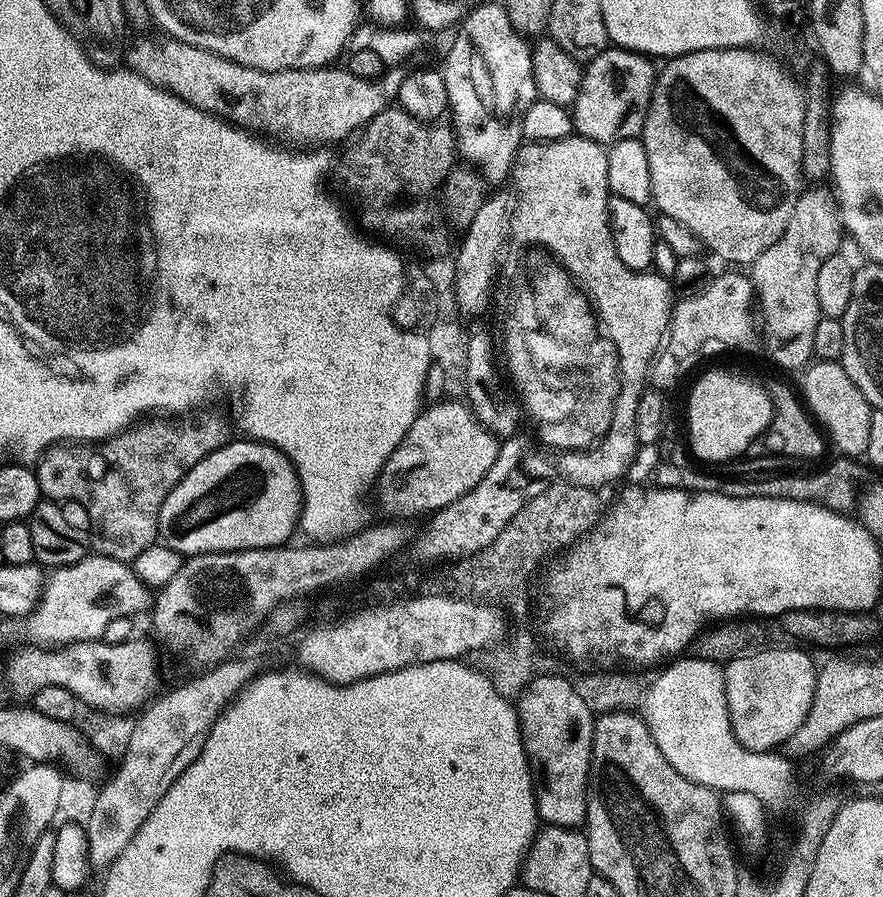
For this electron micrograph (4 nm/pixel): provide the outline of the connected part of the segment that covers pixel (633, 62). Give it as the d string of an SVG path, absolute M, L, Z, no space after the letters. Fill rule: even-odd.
M615 46L608 47L605 52L598 54L594 59L587 61L586 67L583 69L580 78L580 89L576 95L576 100L570 106L570 111L572 114L572 127L574 129L575 135L584 136L587 140L593 140L599 144L605 146L613 144L614 142L622 142L623 140L634 140L637 139L643 133L644 123L646 122L646 114L648 113L648 107L652 101L652 91L656 85L656 73L657 69L652 68L653 61L649 57L645 56L642 52L631 52L629 48L617 48Z

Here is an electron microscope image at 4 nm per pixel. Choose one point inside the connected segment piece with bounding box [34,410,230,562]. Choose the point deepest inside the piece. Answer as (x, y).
(122, 482)

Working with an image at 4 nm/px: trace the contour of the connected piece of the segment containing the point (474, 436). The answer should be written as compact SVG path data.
M447 398L429 403L414 418L410 430L380 471L380 478L374 488L377 493L380 491L381 506L392 515L389 517L408 518L404 516L427 517L440 508L458 502L462 494L470 494L470 490L474 490L474 486L486 478L490 466L494 466L494 458L498 458L500 445L501 441L490 430L482 427L467 403Z

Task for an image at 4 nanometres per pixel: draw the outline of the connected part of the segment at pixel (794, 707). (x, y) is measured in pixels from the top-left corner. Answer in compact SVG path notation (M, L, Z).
M800 646L768 647L736 655L723 665L726 706L734 738L746 750L755 752L770 752L786 743L790 734L806 722L816 689L818 664L812 661L811 651Z

